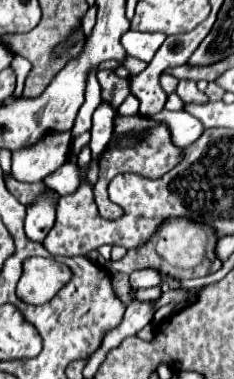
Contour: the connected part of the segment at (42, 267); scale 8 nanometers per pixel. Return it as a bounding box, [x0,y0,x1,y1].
[16,257,70,305]

